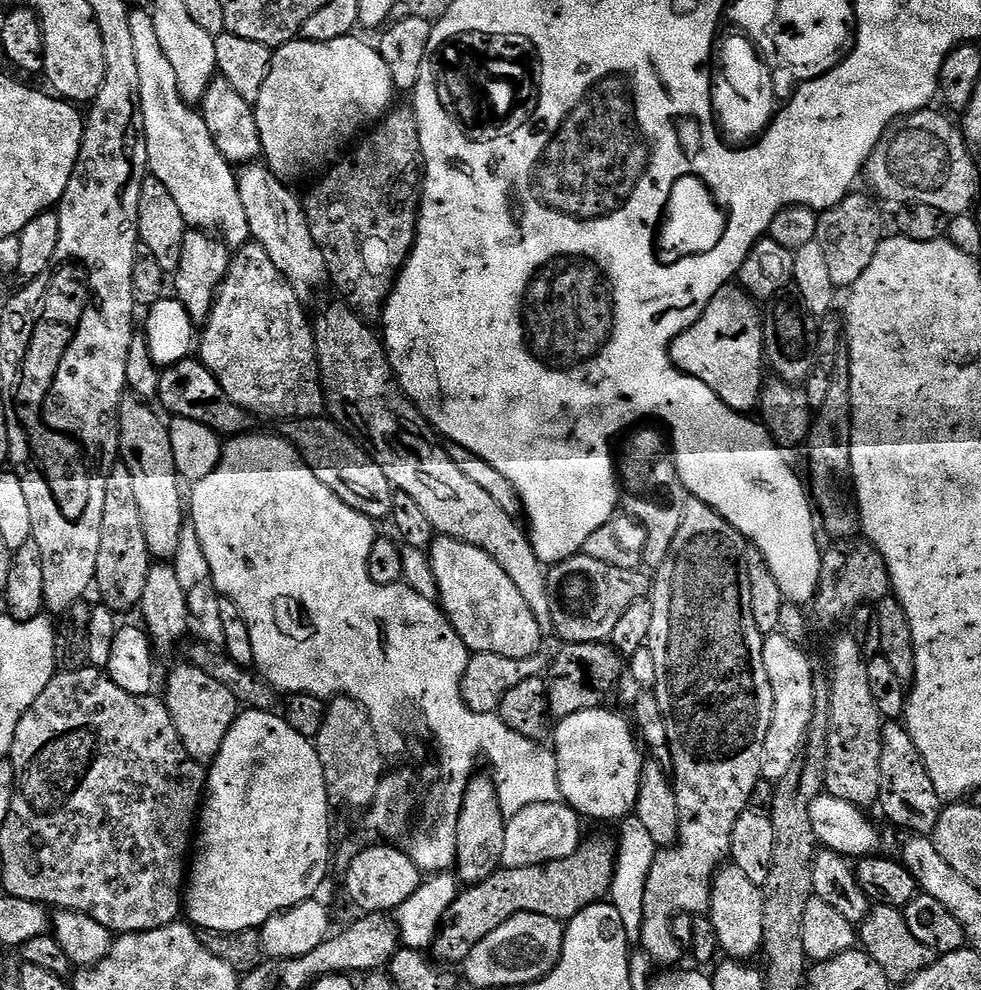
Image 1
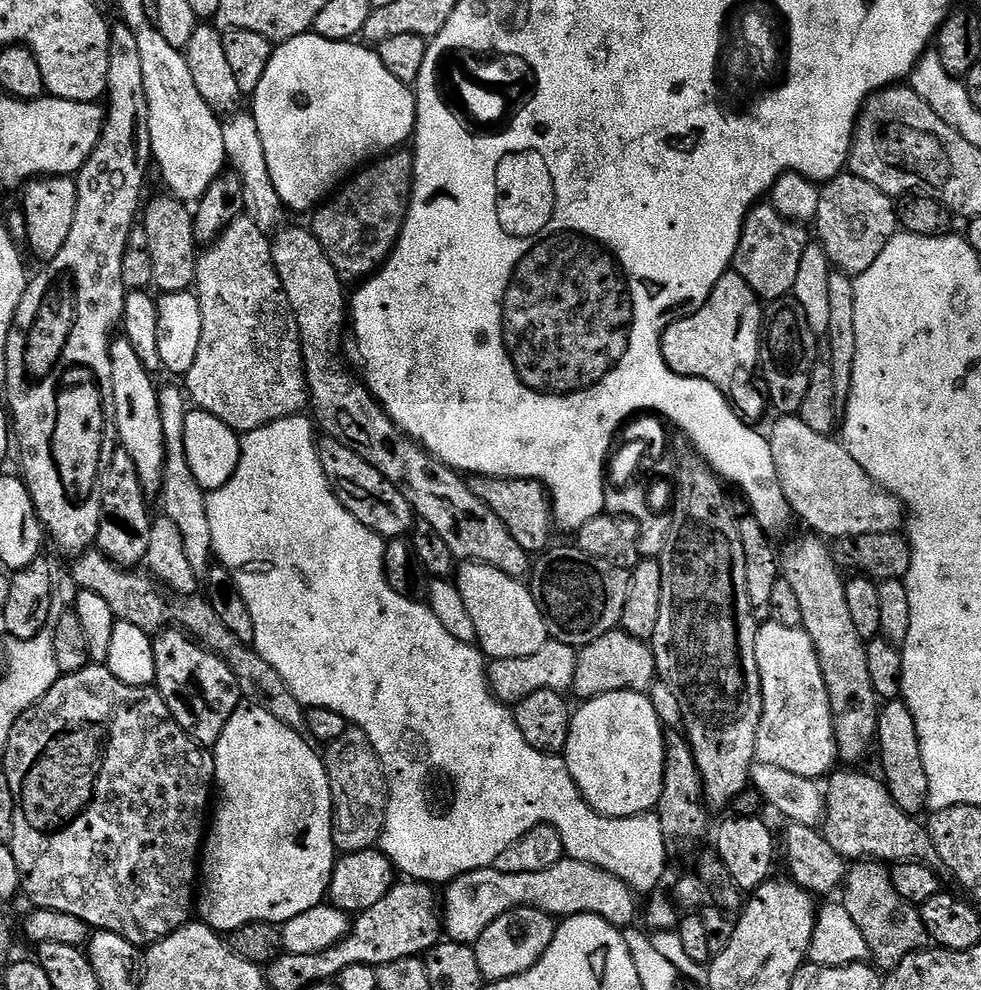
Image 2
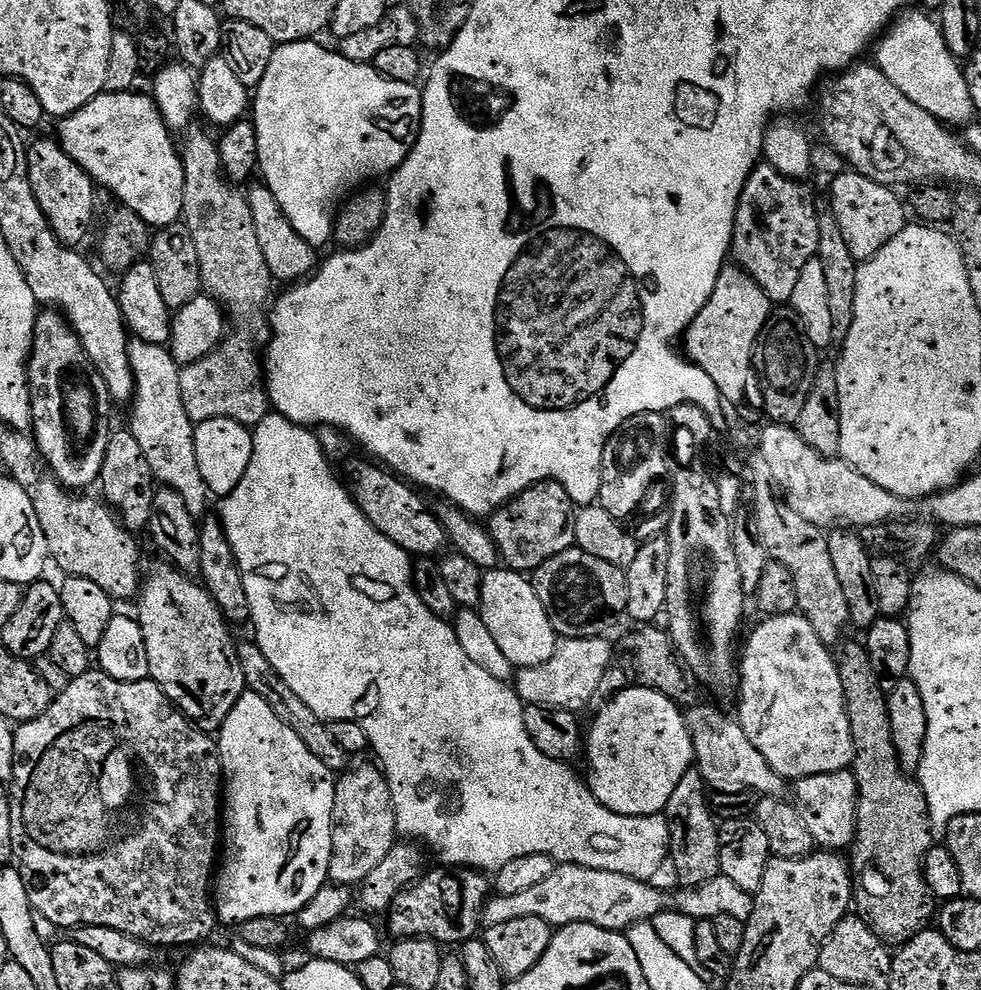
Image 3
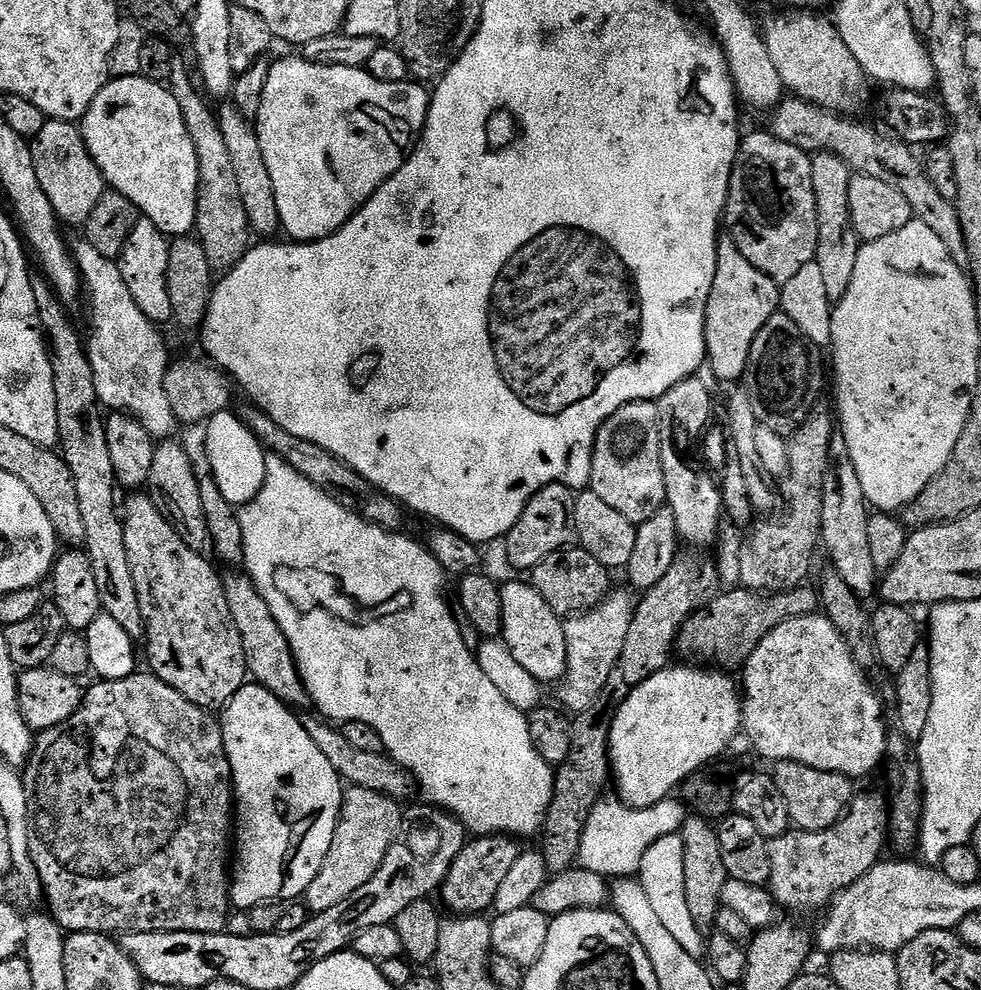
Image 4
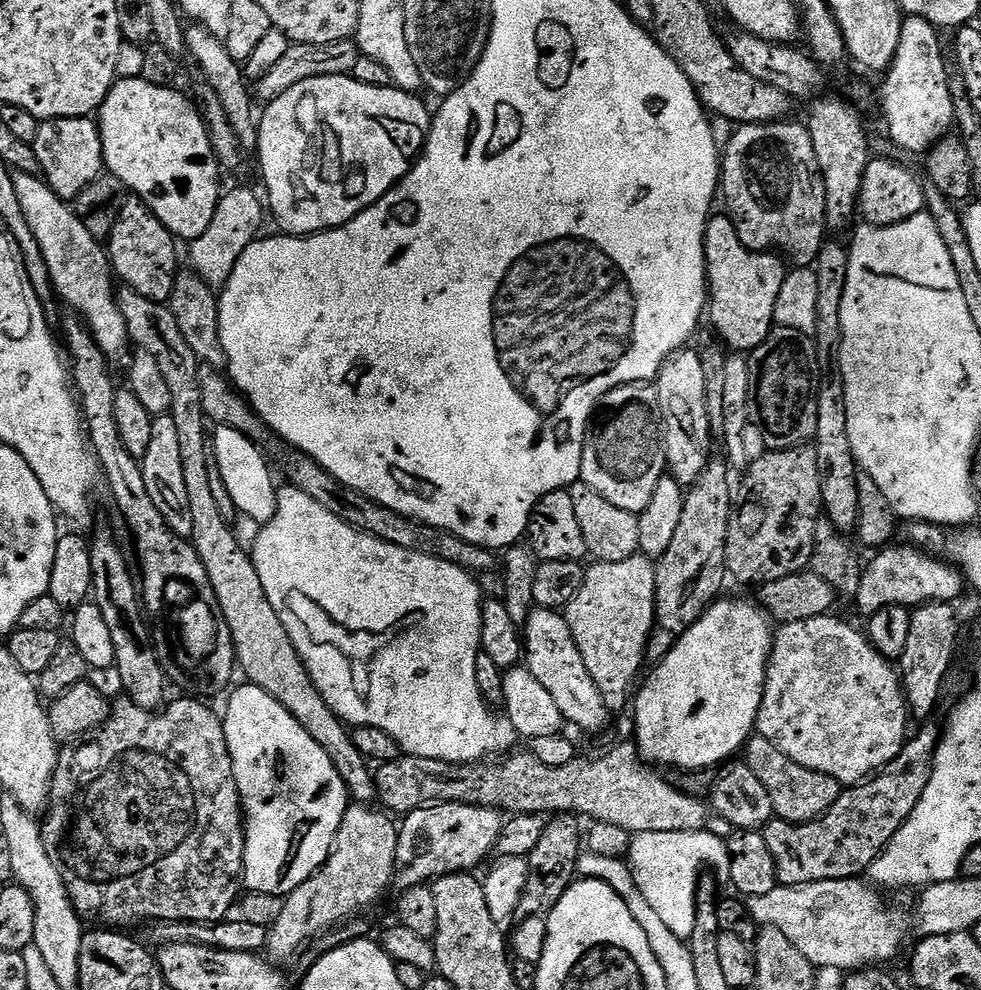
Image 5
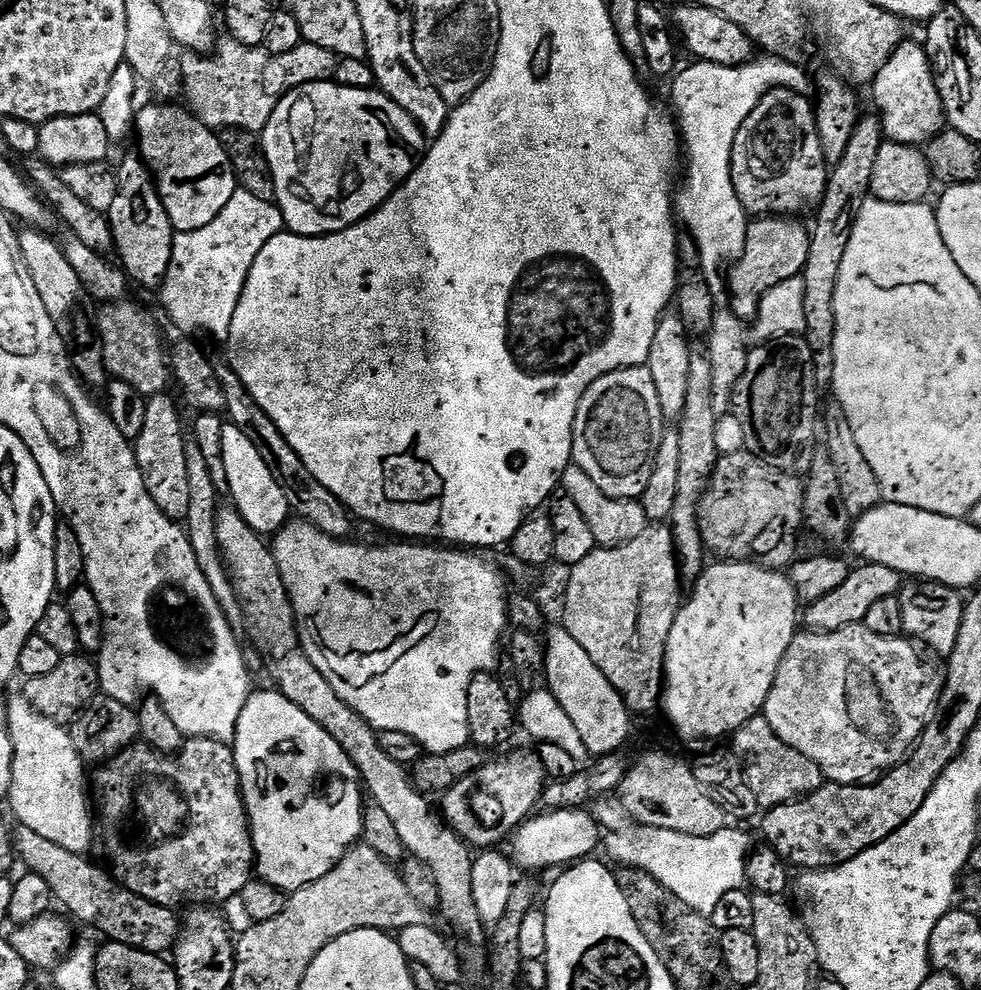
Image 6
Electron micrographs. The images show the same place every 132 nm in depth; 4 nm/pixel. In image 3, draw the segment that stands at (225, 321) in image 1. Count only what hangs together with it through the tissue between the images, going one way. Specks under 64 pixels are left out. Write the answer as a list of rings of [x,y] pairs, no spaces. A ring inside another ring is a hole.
[[[194,122],[185,129],[183,136],[185,142],[182,142],[181,160],[183,162],[183,219],[185,225],[193,234],[194,245],[198,250],[198,261],[201,267],[201,282],[203,284],[203,291],[207,295],[211,296],[213,300],[217,300],[221,308],[225,309],[229,317],[232,316],[236,321],[231,321],[230,331],[225,335],[224,339],[220,341],[220,346],[213,350],[210,355],[204,356],[198,362],[193,364],[186,364],[181,367],[180,370],[180,385],[182,386],[182,406],[186,406],[186,414],[190,414],[193,424],[197,425],[202,422],[206,422],[208,419],[232,419],[236,423],[243,424],[245,426],[255,426],[261,424],[263,420],[270,415],[270,401],[268,398],[268,386],[266,383],[266,377],[264,374],[264,366],[262,363],[262,345],[269,339],[270,336],[270,301],[273,299],[274,281],[272,278],[272,271],[270,266],[266,266],[266,258],[262,254],[262,249],[258,243],[258,234],[254,230],[254,219],[252,217],[252,210],[250,210],[247,197],[224,175],[223,166],[221,164],[221,158],[218,150],[218,142],[208,134],[209,129],[200,122]]]

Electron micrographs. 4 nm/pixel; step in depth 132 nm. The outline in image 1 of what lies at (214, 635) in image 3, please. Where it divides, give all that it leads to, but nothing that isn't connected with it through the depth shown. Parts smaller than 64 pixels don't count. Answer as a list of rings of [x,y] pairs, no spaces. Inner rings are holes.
[[[184,662],[181,668],[176,668],[168,676],[168,685],[162,691],[162,699],[168,705],[168,713],[174,722],[174,730],[178,730],[178,738],[182,738],[182,746],[186,746],[186,754],[194,758],[199,764],[208,766],[215,760],[218,750],[222,750],[222,742],[226,742],[226,734],[230,734],[230,726],[238,715],[238,705],[234,694],[210,678],[210,674],[202,674],[191,662]]]

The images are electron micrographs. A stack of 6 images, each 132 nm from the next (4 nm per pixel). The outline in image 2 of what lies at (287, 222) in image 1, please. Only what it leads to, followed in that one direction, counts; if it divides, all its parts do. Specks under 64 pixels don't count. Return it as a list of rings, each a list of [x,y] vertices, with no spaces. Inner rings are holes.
[[[240,111],[229,115],[223,121],[224,154],[230,161],[231,171],[240,179],[241,188],[244,191],[244,212],[246,216],[252,219],[259,228],[272,230],[285,223],[286,209],[284,203],[278,198],[278,190],[274,190],[274,182],[270,182],[270,174],[266,166],[266,158],[262,150],[262,138],[258,134],[256,119],[247,111],[238,112]]]

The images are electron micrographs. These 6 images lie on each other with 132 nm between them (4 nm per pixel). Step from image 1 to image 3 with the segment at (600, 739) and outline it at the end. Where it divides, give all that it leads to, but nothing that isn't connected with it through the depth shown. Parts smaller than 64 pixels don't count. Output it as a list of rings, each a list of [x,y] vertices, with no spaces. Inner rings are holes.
[[[629,686],[625,692],[619,692],[615,698],[607,701],[603,705],[604,708],[596,716],[596,721],[592,724],[592,729],[586,732],[586,752],[588,748],[588,776],[586,772],[586,783],[591,788],[594,798],[598,798],[598,802],[602,802],[602,806],[606,806],[610,810],[614,810],[614,814],[622,814],[623,816],[659,816],[667,809],[670,802],[670,794],[674,794],[674,786],[678,786],[678,782],[682,782],[682,774],[686,774],[689,768],[693,767],[694,757],[692,754],[692,735],[688,729],[688,723],[684,720],[684,712],[681,705],[676,701],[666,698],[666,694],[656,692],[652,688],[643,686]]]

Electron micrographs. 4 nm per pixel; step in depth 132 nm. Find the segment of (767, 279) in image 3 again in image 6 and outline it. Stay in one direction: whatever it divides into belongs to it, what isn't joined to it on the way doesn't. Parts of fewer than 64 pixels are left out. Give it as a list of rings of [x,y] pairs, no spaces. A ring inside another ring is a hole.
[[[775,91],[765,96],[754,106],[753,112],[744,122],[734,138],[732,150],[732,176],[734,190],[738,201],[744,207],[749,217],[763,218],[766,216],[787,216],[789,218],[803,217],[803,212],[810,213],[820,207],[824,191],[827,189],[830,165],[822,154],[822,142],[816,129],[816,113],[800,112],[801,97],[785,95],[784,104]]]

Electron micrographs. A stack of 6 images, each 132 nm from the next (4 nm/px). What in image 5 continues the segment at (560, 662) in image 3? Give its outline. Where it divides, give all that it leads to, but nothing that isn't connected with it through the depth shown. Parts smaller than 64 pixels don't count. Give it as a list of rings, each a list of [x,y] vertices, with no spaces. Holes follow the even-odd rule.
[[[637,554],[622,562],[591,566],[578,594],[566,605],[566,619],[594,686],[598,686],[606,706],[616,710],[629,707],[641,679],[640,667],[646,664],[648,640],[656,625],[656,565]]]

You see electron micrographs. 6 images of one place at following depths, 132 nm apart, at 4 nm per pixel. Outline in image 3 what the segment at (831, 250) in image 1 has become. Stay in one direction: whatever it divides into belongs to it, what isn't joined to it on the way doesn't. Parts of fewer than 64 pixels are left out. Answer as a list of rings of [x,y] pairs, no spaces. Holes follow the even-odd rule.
[[[845,170],[831,179],[830,214],[835,218],[850,253],[858,263],[870,259],[908,225],[907,207],[889,185],[866,178],[855,170]]]

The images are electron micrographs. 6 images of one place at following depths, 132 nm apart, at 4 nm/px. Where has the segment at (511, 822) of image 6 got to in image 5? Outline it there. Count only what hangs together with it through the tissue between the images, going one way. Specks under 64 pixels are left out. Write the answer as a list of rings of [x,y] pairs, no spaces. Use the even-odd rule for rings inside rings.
[[[435,804],[409,812],[403,820],[398,828],[400,837],[394,877],[395,887],[400,890],[428,884],[455,872],[476,870],[472,868],[478,867],[488,855],[493,855],[506,823],[497,809],[473,804]]]

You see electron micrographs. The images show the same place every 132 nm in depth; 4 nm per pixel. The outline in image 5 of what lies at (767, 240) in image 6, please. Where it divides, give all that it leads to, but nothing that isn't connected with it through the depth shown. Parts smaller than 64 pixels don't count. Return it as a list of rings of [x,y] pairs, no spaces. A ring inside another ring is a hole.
[[[713,214],[708,217],[708,225],[704,228],[704,261],[708,263],[708,291],[710,293],[710,316],[712,312],[712,324],[716,327],[716,332],[721,336],[723,347],[731,350],[736,354],[751,354],[758,346],[762,346],[762,342],[766,342],[766,338],[772,333],[774,327],[774,302],[778,302],[778,294],[782,290],[782,282],[786,275],[785,261],[774,252],[755,252],[746,246],[742,246],[742,242],[738,238],[738,234],[734,230],[732,220],[727,214]]]

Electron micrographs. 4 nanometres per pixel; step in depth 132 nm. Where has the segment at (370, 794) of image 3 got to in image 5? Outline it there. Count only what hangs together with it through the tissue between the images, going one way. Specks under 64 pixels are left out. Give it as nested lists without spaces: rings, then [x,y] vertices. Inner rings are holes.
[[[349,803],[324,865],[284,897],[282,914],[268,931],[267,959],[284,966],[315,936],[323,937],[364,914],[360,912],[378,903],[384,891],[393,887],[400,833],[397,821],[391,819],[395,820],[379,807]]]

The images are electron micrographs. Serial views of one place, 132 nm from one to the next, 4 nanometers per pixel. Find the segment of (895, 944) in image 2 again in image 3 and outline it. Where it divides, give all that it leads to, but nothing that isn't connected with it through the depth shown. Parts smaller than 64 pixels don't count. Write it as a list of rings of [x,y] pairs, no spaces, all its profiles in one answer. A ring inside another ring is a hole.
[[[863,643],[846,644],[839,649],[838,663],[846,698],[846,714],[850,718],[850,732],[854,734],[856,747],[856,756],[850,769],[856,776],[856,838],[850,848],[854,912],[866,922],[866,926],[870,926],[870,930],[874,930],[883,944],[903,946],[909,944],[919,932],[925,931],[938,912],[938,901],[928,889],[924,877],[924,859],[934,847],[934,829],[928,817],[930,806],[919,779],[905,772],[898,762],[898,750],[894,750],[894,734],[890,734],[888,693],[879,685],[870,654]]]

